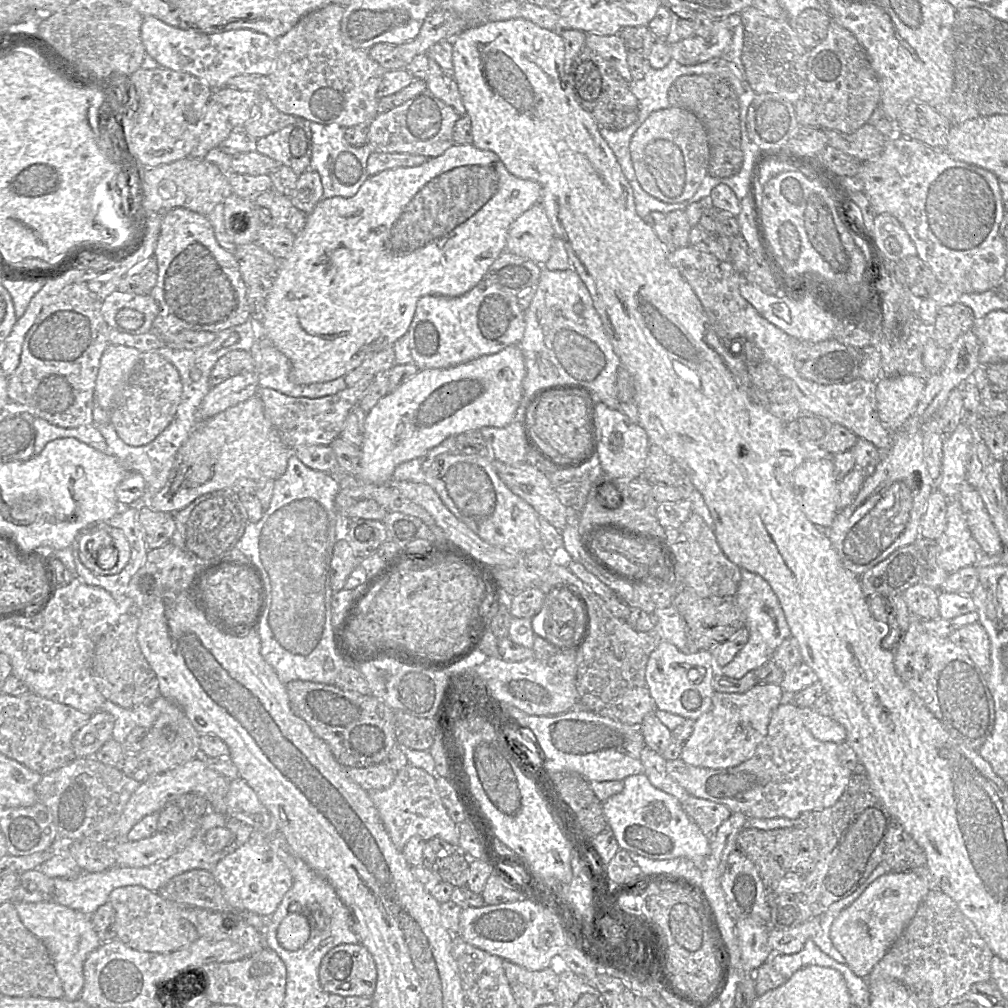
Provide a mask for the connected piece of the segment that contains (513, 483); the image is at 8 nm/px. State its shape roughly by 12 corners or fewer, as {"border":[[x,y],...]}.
{"border":[[494,461],[503,483],[557,530],[568,522],[546,474]]}

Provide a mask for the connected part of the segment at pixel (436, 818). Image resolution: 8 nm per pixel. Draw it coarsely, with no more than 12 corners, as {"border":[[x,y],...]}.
{"border":[[408,764],[367,791],[393,844],[459,845],[434,773]]}

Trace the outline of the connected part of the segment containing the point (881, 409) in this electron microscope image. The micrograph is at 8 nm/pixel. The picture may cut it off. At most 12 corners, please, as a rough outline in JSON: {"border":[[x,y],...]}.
{"border":[[927,377],[876,381],[876,410],[894,433],[916,413]]}

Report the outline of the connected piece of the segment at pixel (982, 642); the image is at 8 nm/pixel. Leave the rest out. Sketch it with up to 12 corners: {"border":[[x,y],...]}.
{"border":[[979,622],[948,637],[967,651],[984,675],[991,668],[990,638]]}

